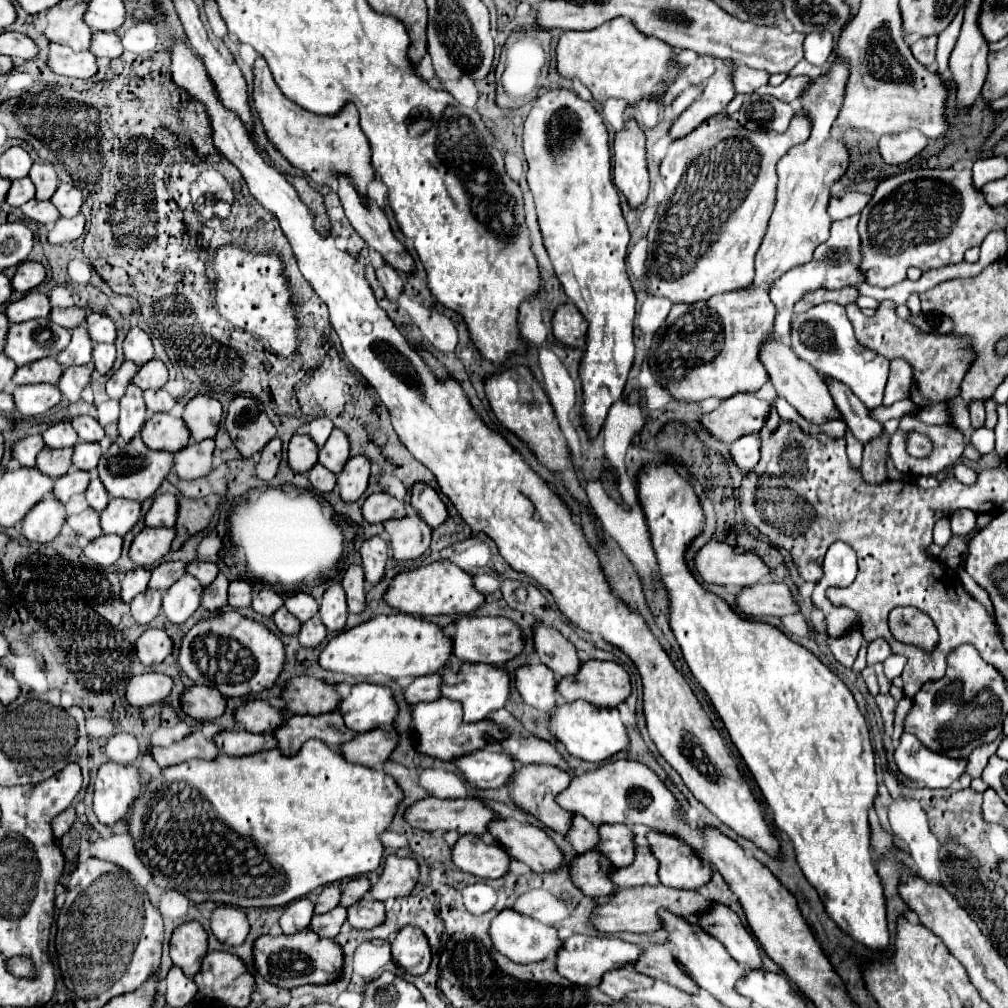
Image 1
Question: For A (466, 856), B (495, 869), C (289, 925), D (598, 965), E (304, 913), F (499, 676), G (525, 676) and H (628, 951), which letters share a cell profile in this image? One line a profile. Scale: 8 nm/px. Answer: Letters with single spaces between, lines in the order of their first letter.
A B
C E
D H
F
G

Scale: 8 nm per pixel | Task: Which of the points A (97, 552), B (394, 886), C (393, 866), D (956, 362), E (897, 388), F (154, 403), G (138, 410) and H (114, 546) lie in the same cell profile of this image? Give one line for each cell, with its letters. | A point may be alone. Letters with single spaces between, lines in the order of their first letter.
A H
B C
D
E
F
G

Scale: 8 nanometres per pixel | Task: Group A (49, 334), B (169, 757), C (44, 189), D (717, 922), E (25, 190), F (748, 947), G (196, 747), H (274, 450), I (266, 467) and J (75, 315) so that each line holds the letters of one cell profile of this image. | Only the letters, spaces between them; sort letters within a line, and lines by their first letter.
A
B G
C
D F
E
H I
J

